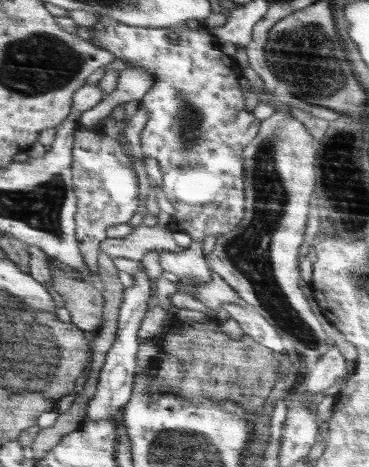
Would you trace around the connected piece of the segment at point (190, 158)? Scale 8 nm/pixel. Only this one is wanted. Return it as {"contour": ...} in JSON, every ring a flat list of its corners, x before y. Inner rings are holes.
{"contour":[[98,14,98,24,88,29,90,30,90,42,92,42,92,45,112,51,112,53,116,55,116,58,128,61,132,69,146,69,146,71,150,71,150,73,154,75,152,88,150,88,140,100,140,107,144,107,148,113,148,121,141,134,141,149,147,158,154,158,154,160,158,162,163,178,163,194,170,203,172,203,174,209,176,209,176,212,171,215,167,228,170,229,172,233,176,231,186,231,188,234,192,235,192,241,196,242,203,242,204,238,208,235,214,235,218,238,218,235,228,233,229,230,234,229,234,227,240,223,245,213,245,190,243,183,244,164,242,152,250,144,251,140,257,136,261,123,251,112,246,111,246,101,244,101,244,94,242,94,239,83,243,70,238,63,236,63,235,58,222,52,220,49,221,43,210,34,209,28,206,28,202,24,199,24,198,27,196,27,195,24,187,23,174,24,174,26,168,26,166,28,144,28,128,26,128,24,122,24,122,22,114,20,114,18,108,18,108,16,100,16,100,14],[172,32,180,36,180,42,177,45,172,44,168,37]]}

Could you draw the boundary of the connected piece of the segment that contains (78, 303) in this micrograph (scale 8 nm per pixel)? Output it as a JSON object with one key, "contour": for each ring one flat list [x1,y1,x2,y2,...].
{"contour":[[49,261,46,265,52,273,52,286,62,296,66,310,70,313,70,323,80,326,84,331,97,331,103,322,103,293,88,281,64,276]]}

